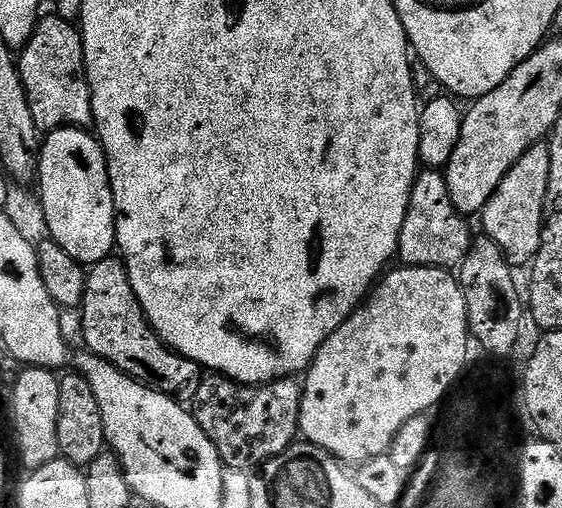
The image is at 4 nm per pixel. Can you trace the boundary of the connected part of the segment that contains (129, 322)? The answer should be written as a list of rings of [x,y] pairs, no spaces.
[[[107,260],[89,271],[86,280],[86,297],[80,303],[82,310],[82,338],[95,354],[95,359],[115,366],[138,382],[168,394],[183,404],[193,403],[204,377],[203,367],[183,354],[171,350],[154,333],[145,312],[134,295],[130,276],[121,261]]]

